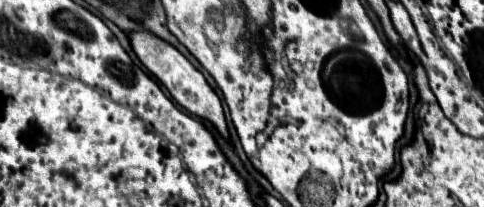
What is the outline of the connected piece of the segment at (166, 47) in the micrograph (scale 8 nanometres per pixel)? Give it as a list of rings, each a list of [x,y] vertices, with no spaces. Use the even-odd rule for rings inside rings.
[[[128,31],[126,35],[128,35],[128,41],[130,41],[136,57],[140,59],[140,63],[170,91],[172,99],[178,105],[182,105],[186,111],[190,111],[192,115],[210,121],[218,129],[218,133],[226,141],[230,141],[230,133],[228,133],[228,127],[226,127],[222,103],[220,103],[218,95],[212,91],[212,87],[206,83],[204,75],[174,45],[170,45],[168,41],[152,35],[150,31]]]

